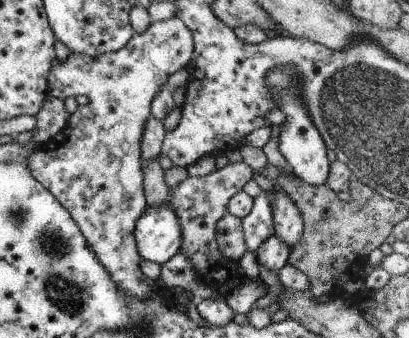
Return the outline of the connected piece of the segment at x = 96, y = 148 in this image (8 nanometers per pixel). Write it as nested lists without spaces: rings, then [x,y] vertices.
[[[178,18],[150,23],[150,26],[140,34],[132,33],[130,40],[116,52],[102,53],[96,58],[70,52],[63,62],[55,57],[46,76],[48,92],[58,100],[68,96],[86,96],[88,103],[78,105],[68,117],[66,126],[60,135],[51,138],[46,146],[34,148],[28,158],[28,172],[39,182],[58,204],[70,215],[82,233],[88,248],[96,256],[98,264],[108,272],[110,280],[128,296],[138,300],[148,300],[158,296],[158,289],[163,288],[164,282],[146,278],[140,272],[141,256],[137,253],[132,232],[136,220],[145,209],[143,195],[143,174],[140,162],[139,142],[144,130],[144,124],[151,115],[150,103],[158,90],[167,87],[166,80],[170,74],[186,68],[192,60],[193,40],[186,25]]]

